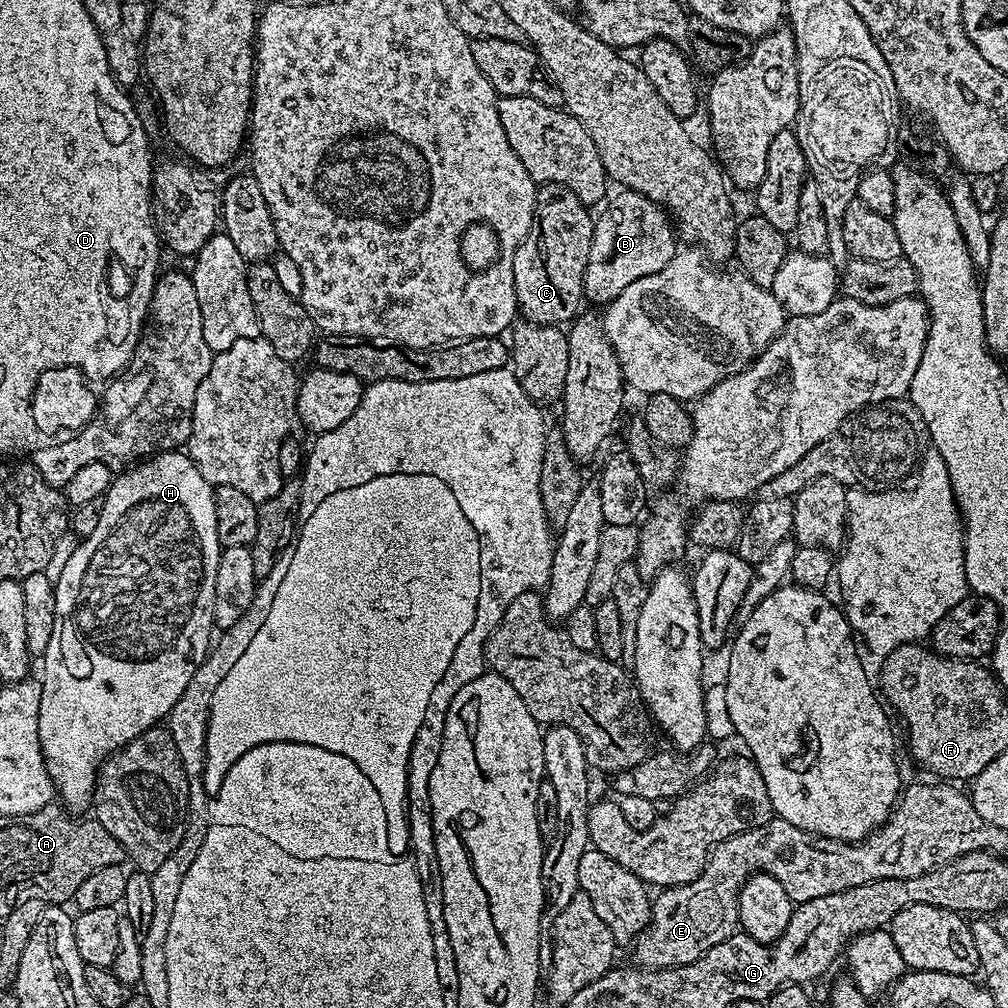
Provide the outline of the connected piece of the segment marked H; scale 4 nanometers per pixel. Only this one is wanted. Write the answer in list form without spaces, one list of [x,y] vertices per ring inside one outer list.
[[[184,450],[159,453],[121,472],[124,473],[121,476],[119,473],[113,479],[108,493],[104,495],[102,518],[98,518],[94,534],[83,537],[77,543],[80,545],[61,566],[60,577],[55,577],[54,634],[42,657],[44,676],[42,675],[42,702],[38,706],[38,738],[42,754],[48,761],[48,777],[51,778],[59,799],[69,809],[84,808],[88,803],[89,807],[93,803],[100,765],[112,753],[138,738],[138,734],[157,727],[167,718],[174,702],[182,698],[182,690],[190,686],[190,678],[194,678],[214,644],[214,578],[218,575],[218,558],[222,549],[216,525],[216,493],[213,485],[208,484],[202,474],[198,474],[198,466],[194,466]]]

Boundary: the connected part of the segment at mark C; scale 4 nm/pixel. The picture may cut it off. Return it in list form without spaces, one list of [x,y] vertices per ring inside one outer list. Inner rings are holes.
[[[542,184],[536,190],[532,228],[512,256],[519,315],[535,324],[567,325],[576,319],[584,300],[584,275],[590,258],[594,216],[566,186]]]

